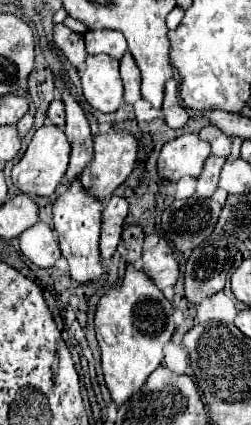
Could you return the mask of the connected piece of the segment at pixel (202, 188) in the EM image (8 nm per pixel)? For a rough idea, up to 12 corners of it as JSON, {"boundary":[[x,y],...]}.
{"boundary":[[209,156],[197,178],[197,196],[213,196],[225,158]]}

